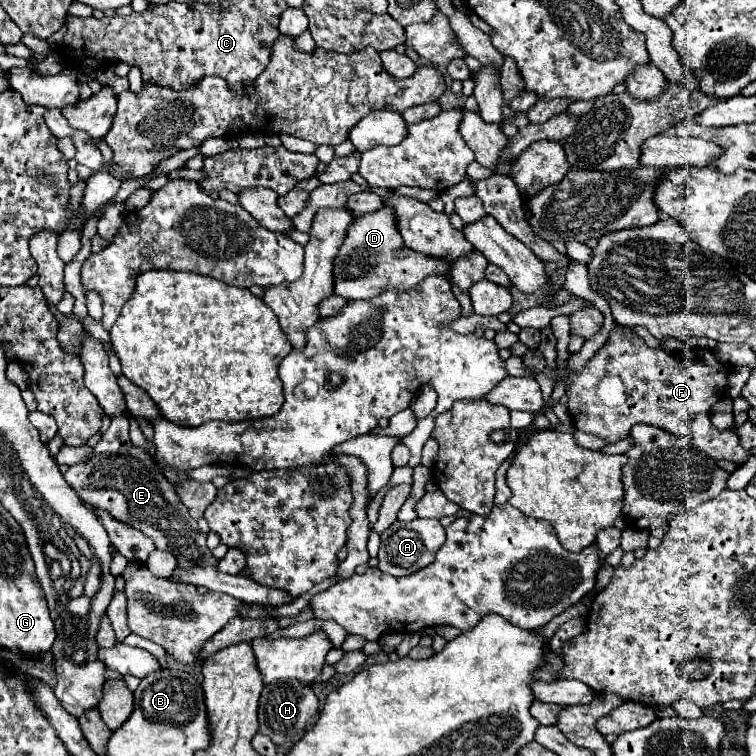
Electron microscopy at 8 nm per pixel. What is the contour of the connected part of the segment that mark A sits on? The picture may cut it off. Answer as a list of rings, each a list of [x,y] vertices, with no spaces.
[[[416,518],[412,522],[394,522],[382,534],[380,552],[378,552],[378,560],[380,560],[378,568],[390,576],[408,576],[412,572],[418,572],[434,560],[436,550],[444,544],[444,540],[446,540],[444,528],[436,518],[428,518],[428,520]]]

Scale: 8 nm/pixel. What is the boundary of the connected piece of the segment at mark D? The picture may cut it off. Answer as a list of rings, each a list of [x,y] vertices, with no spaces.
[[[378,210],[356,218],[352,226],[346,230],[346,238],[340,246],[340,252],[334,258],[334,296],[348,300],[364,300],[374,298],[390,288],[410,290],[420,284],[430,274],[448,274],[450,266],[440,258],[426,258],[424,254],[414,256],[394,256],[402,250],[402,236],[396,230],[396,218],[392,218],[392,210]]]

